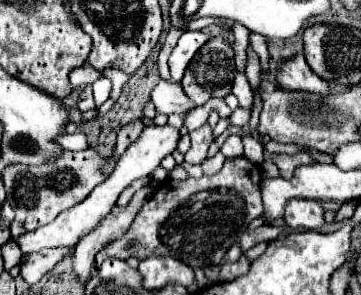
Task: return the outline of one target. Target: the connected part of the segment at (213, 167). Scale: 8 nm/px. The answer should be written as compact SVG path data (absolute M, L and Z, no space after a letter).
M218 151L212 159L208 159L208 161L202 163L202 171L206 175L214 175L214 173L218 173L222 169L222 165L224 165L224 155Z

